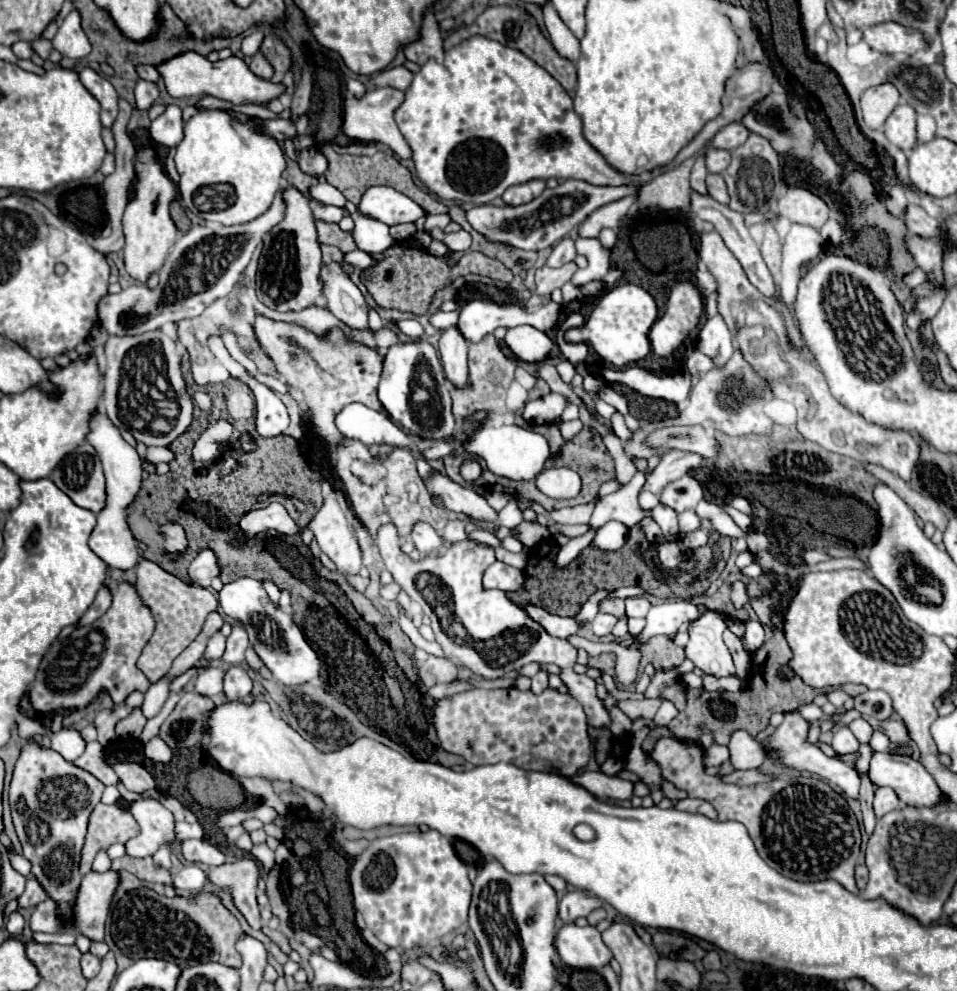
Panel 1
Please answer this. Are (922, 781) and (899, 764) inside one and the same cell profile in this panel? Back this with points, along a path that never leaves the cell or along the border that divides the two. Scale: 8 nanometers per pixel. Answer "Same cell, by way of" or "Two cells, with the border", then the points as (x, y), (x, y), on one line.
Same cell, by way of (908, 778)

